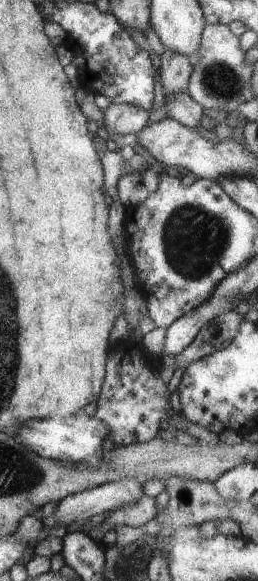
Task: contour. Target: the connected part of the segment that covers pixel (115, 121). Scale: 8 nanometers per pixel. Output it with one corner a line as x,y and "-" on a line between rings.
128,103
111,104
103,113
106,127
112,134
140,133
149,124
150,113

